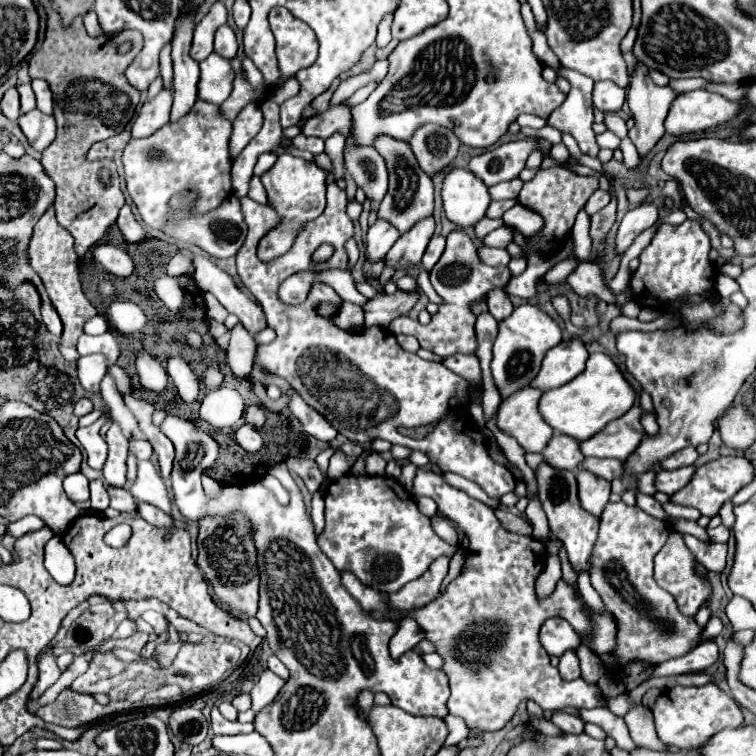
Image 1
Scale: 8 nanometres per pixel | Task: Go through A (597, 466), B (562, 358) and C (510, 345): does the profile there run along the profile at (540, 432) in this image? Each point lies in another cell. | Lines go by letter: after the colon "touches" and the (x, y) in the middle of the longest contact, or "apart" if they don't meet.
A: apart
B: touches (537, 388)
C: touches (515, 392)

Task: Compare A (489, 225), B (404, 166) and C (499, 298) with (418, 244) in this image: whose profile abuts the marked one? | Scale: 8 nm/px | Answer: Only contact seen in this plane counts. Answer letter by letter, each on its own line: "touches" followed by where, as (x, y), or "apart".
A: apart
B: touches (415, 225)
C: apart

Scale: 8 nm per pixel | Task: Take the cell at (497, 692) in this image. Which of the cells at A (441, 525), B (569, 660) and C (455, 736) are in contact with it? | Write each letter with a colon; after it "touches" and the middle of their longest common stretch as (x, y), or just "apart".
A: touches (448, 519)
B: touches (564, 678)
C: touches (461, 718)

